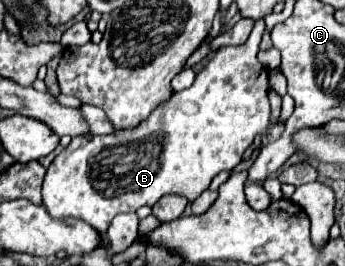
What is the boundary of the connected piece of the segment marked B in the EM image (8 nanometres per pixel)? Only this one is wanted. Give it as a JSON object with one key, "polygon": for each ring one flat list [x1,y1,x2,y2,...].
{"polygon":[[257,20,243,46,221,46,209,60,209,64,197,74,193,86,175,92,171,100,157,106,149,120,141,122,137,128,119,130,109,136,73,138,71,144,59,156,55,156,55,160,47,168,43,196,49,214,53,218,81,218,97,228,97,232,107,232,111,220,117,214,135,212,141,206,153,206,165,194,181,194,189,202,193,202,203,190,209,188,211,180,219,172,233,170,241,162,243,152,253,144,257,134,261,134,263,144,269,144,271,140,281,136,285,126,279,120,271,128,271,136,267,136,271,116,267,98,269,76,267,68,257,60,263,30,265,22]]}

